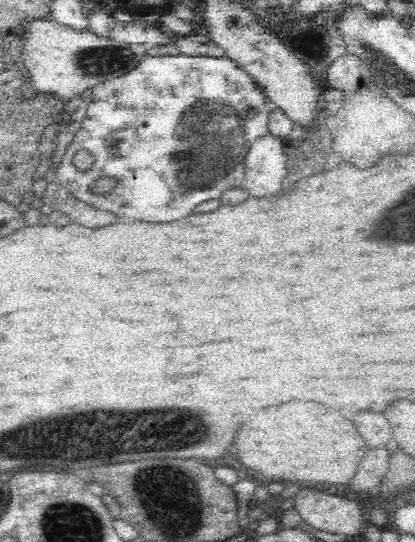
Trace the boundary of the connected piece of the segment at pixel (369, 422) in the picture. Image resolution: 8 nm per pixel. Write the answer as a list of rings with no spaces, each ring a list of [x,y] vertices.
[[[360,411],[354,417],[354,425],[356,429],[362,433],[362,437],[366,439],[368,447],[379,447],[386,445],[392,439],[392,429],[388,419],[382,413],[374,413],[374,411]]]

